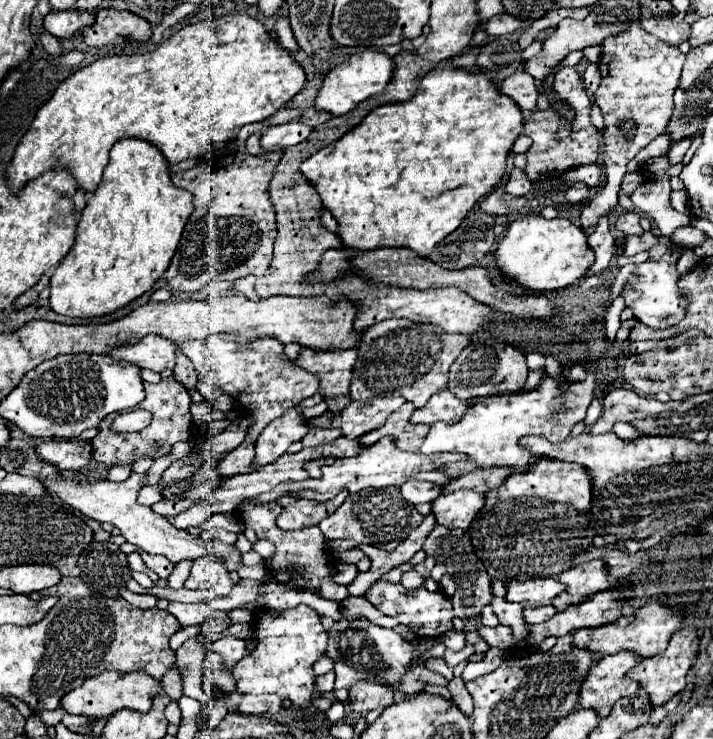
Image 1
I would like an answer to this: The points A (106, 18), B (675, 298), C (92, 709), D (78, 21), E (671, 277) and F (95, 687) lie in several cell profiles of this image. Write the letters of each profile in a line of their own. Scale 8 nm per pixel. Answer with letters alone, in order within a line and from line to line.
A
B E
C F
D

